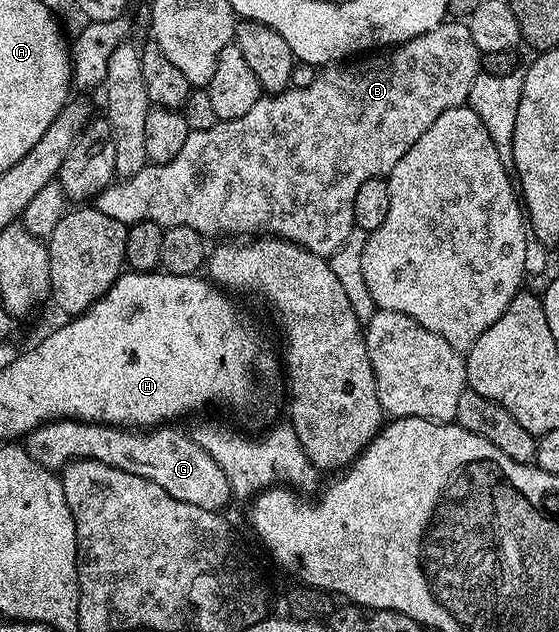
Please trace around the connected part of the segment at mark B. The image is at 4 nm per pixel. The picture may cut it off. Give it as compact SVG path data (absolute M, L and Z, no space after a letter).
M463 20L444 21L443 25L438 26L436 30L425 32L413 40L409 40L408 42L388 49L386 52L380 54L383 55L381 55L380 58L373 59L372 62L359 62L363 60L355 60L350 64L332 64L326 68L320 69L318 73L316 73L319 75L317 75L316 78L308 84L308 86L297 87L298 85L296 85L294 88L285 89L279 94L260 96L257 100L257 104L253 104L253 108L249 108L249 112L245 112L245 116L241 116L237 120L229 120L228 122L219 121L217 125L213 128L209 128L208 130L192 130L191 134L185 140L185 148L181 148L181 152L177 152L175 159L171 162L166 162L165 164L148 164L141 168L141 170L135 175L112 182L110 186L106 186L106 188L93 199L94 209L105 212L105 216L113 216L113 220L123 223L126 227L132 226L135 222L155 222L157 225L164 228L168 226L188 226L204 236L210 236L210 234L223 234L219 236L239 236L235 234L247 234L243 236L270 236L273 238L284 238L287 242L293 242L296 246L305 248L314 254L322 254L324 256L336 254L341 248L341 244L345 244L345 240L349 238L351 231L355 229L355 221L353 220L353 199L357 196L357 188L361 188L361 184L365 184L365 180L387 178L391 173L391 169L393 169L397 164L397 160L401 160L399 154L405 156L405 152L409 152L409 148L413 148L413 144L417 144L417 140L421 140L421 136L425 136L425 132L429 128L433 128L433 124L437 120L437 116L441 116L441 112L445 112L449 108L457 108L458 106L466 103L467 97L469 96L469 88L473 88L473 80L477 75L479 75L479 73L481 73L481 55L479 49L477 48L477 44L473 44L473 36L469 36L469 28L467 27L466 21Z

